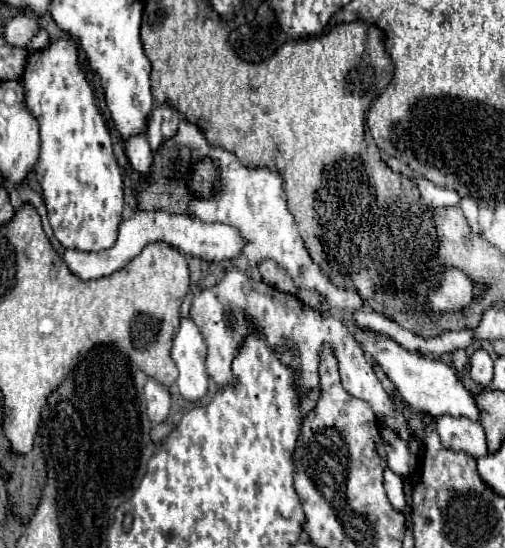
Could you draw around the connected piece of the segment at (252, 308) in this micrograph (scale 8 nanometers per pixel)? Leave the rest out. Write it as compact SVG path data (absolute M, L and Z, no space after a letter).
M228 271L220 283L200 291L190 309L192 321L202 331L208 343L208 357L206 367L208 375L216 381L216 385L226 387L234 385L236 377L232 373L232 359L234 353L242 347L242 341L250 335L250 331L260 331L266 339L270 351L274 351L282 365L294 369L294 389L306 397L310 391L318 389L318 353L322 343L330 343L335 350L338 369L344 389L351 395L364 399L372 405L380 425L388 427L390 431L398 433L402 441L410 443L412 429L402 415L402 411L394 405L394 401L386 395L380 381L374 375L370 361L364 357L362 349L352 339L348 327L342 321L326 317L326 313L314 311L310 305L304 305L298 297L282 293L264 281L254 281L242 271Z

